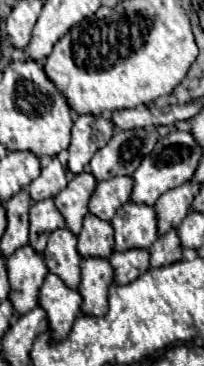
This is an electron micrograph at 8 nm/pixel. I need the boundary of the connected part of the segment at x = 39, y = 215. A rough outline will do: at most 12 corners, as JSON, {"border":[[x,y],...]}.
{"border":[[54,199],[30,207],[30,247],[42,255],[64,227]]}

